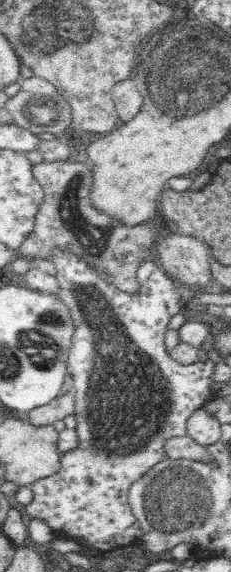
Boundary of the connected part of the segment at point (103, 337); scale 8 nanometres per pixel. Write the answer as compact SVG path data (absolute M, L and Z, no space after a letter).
M53 246L48 253L50 253L50 261L55 264L56 278L59 284L60 298L69 306L71 310L71 316L77 324L75 329L75 335L72 339L71 347L68 349L68 373L70 373L74 379L74 416L76 419L76 433L78 435L78 447L68 451L62 458L62 469L57 471L55 475L38 479L30 485L30 489L33 493L33 499L31 503L21 507L21 510L26 515L28 521L36 518L41 519L53 530L55 533L63 533L65 537L83 539L87 542L89 547L92 547L98 552L110 552L129 545L137 544L140 537L143 535L139 521L133 517L131 507L128 502L128 491L131 484L143 477L143 474L157 462L167 458L163 453L164 439L171 436L183 435L186 433L186 421L187 418L195 411L203 407L203 403L207 399L211 399L213 394L213 371L215 371L215 364L213 361L197 362L194 364L183 364L177 362L174 359L172 352L168 351L164 345L165 335L167 332L167 326L169 321L177 315L177 313L183 313L185 310L185 303L181 300L181 293L177 287L175 287L175 280L171 279L165 274L165 272L157 265L157 262L153 259L144 259L139 267L136 269L136 278L141 284L139 293L124 292L121 288L115 286L113 282L109 280L110 273L105 268L99 267L97 264L90 264L85 258L81 258L75 254L75 252L67 251L61 246Z

